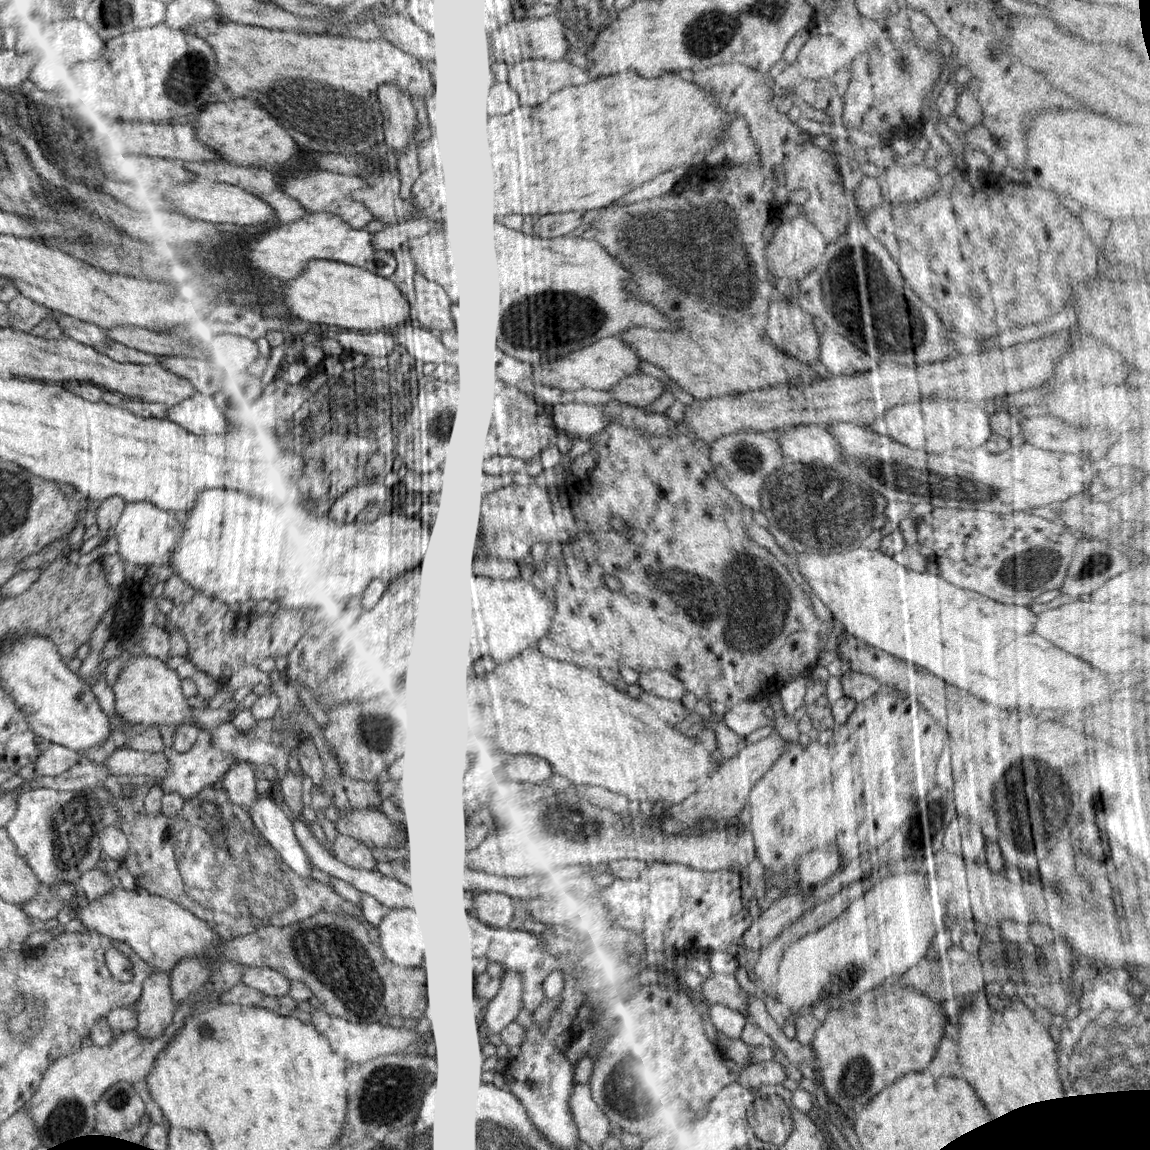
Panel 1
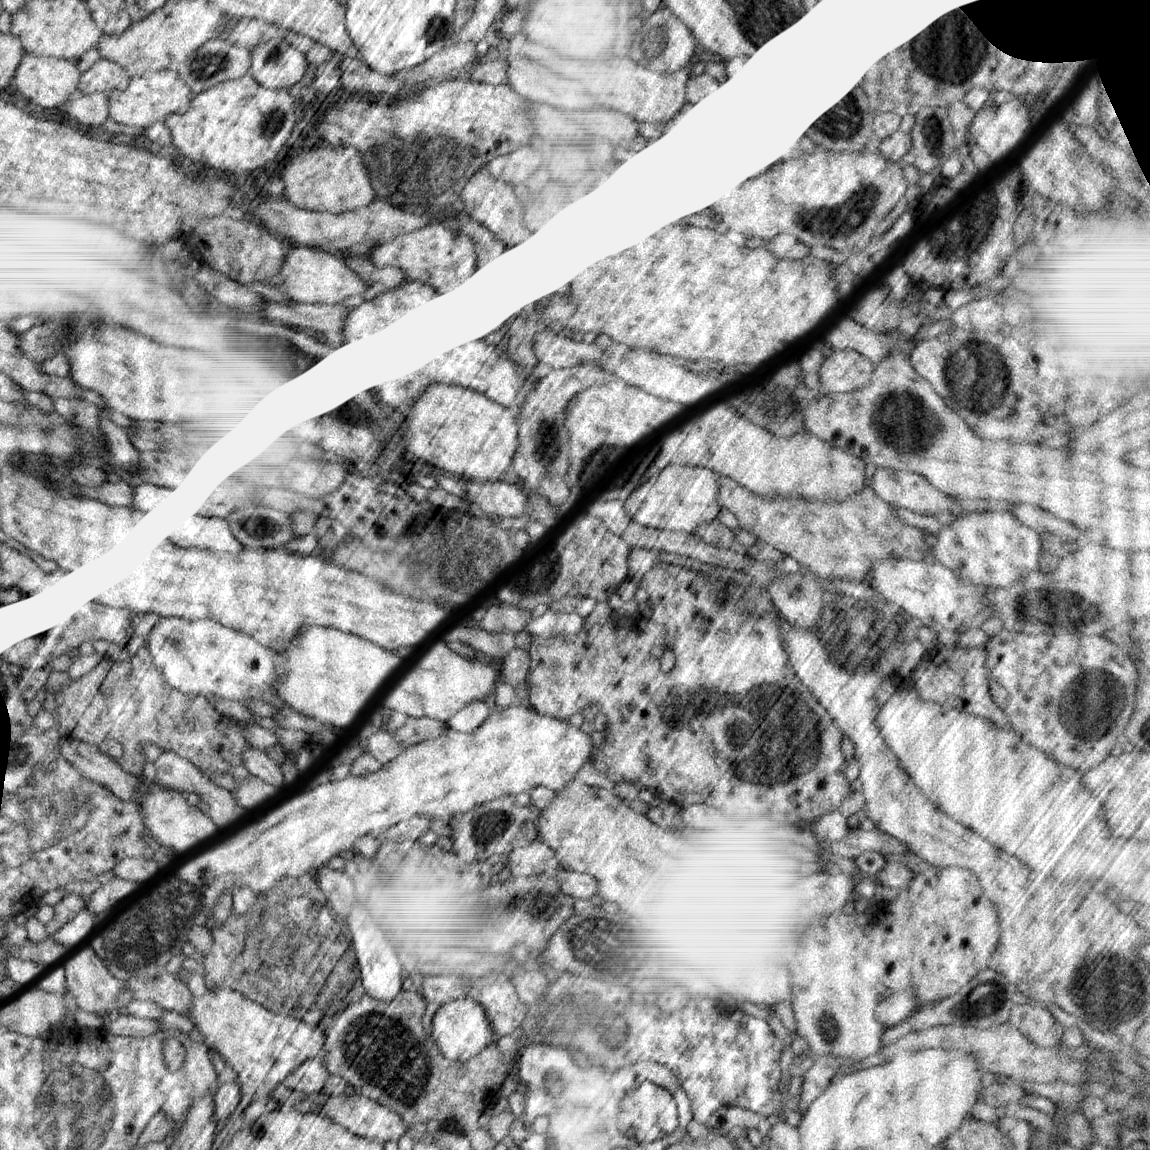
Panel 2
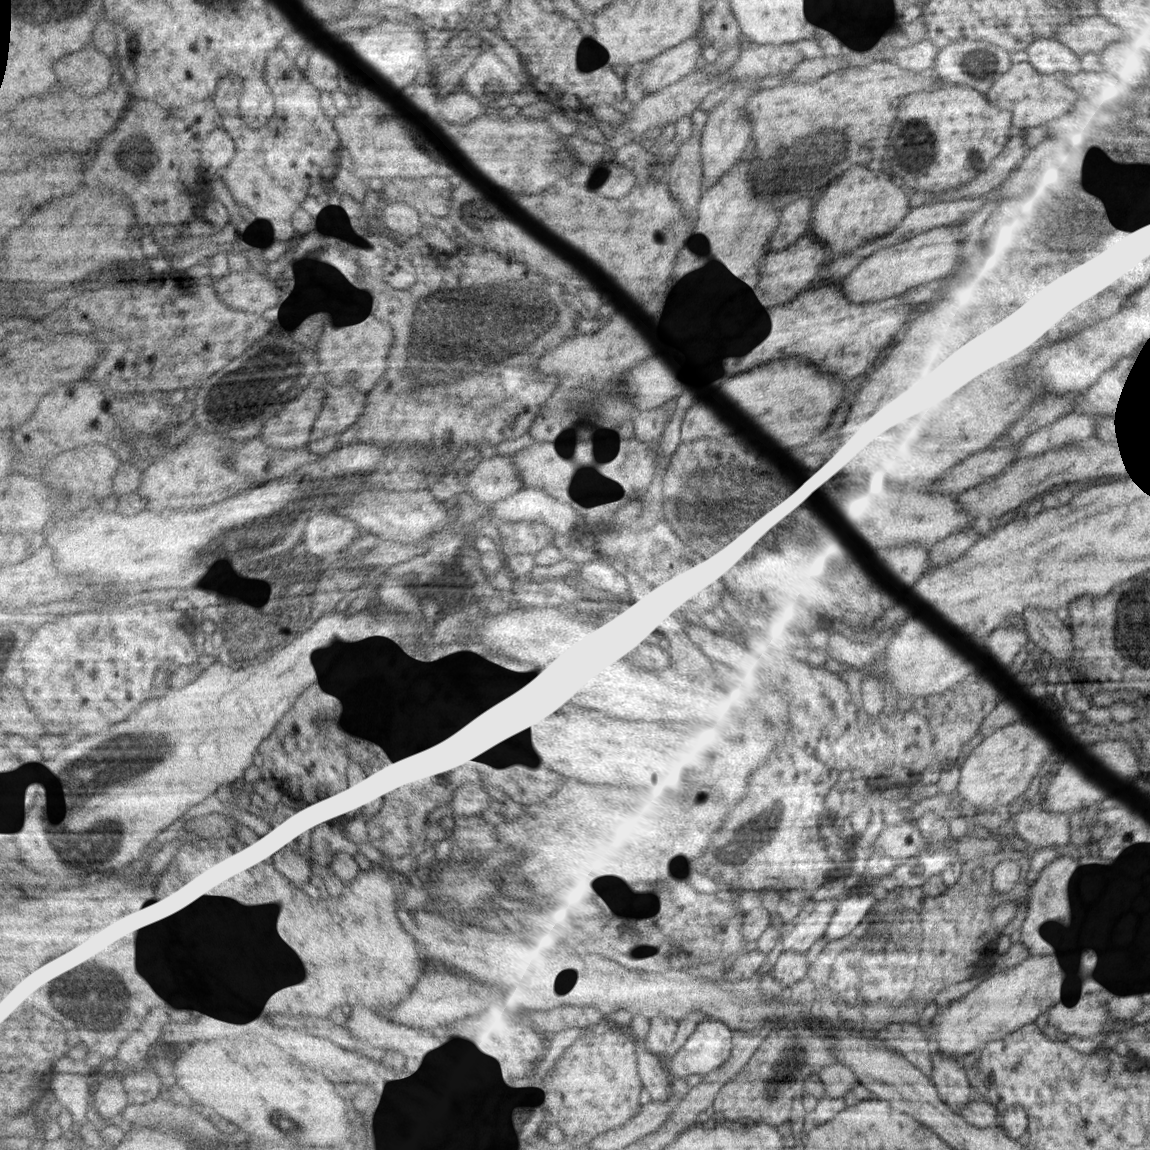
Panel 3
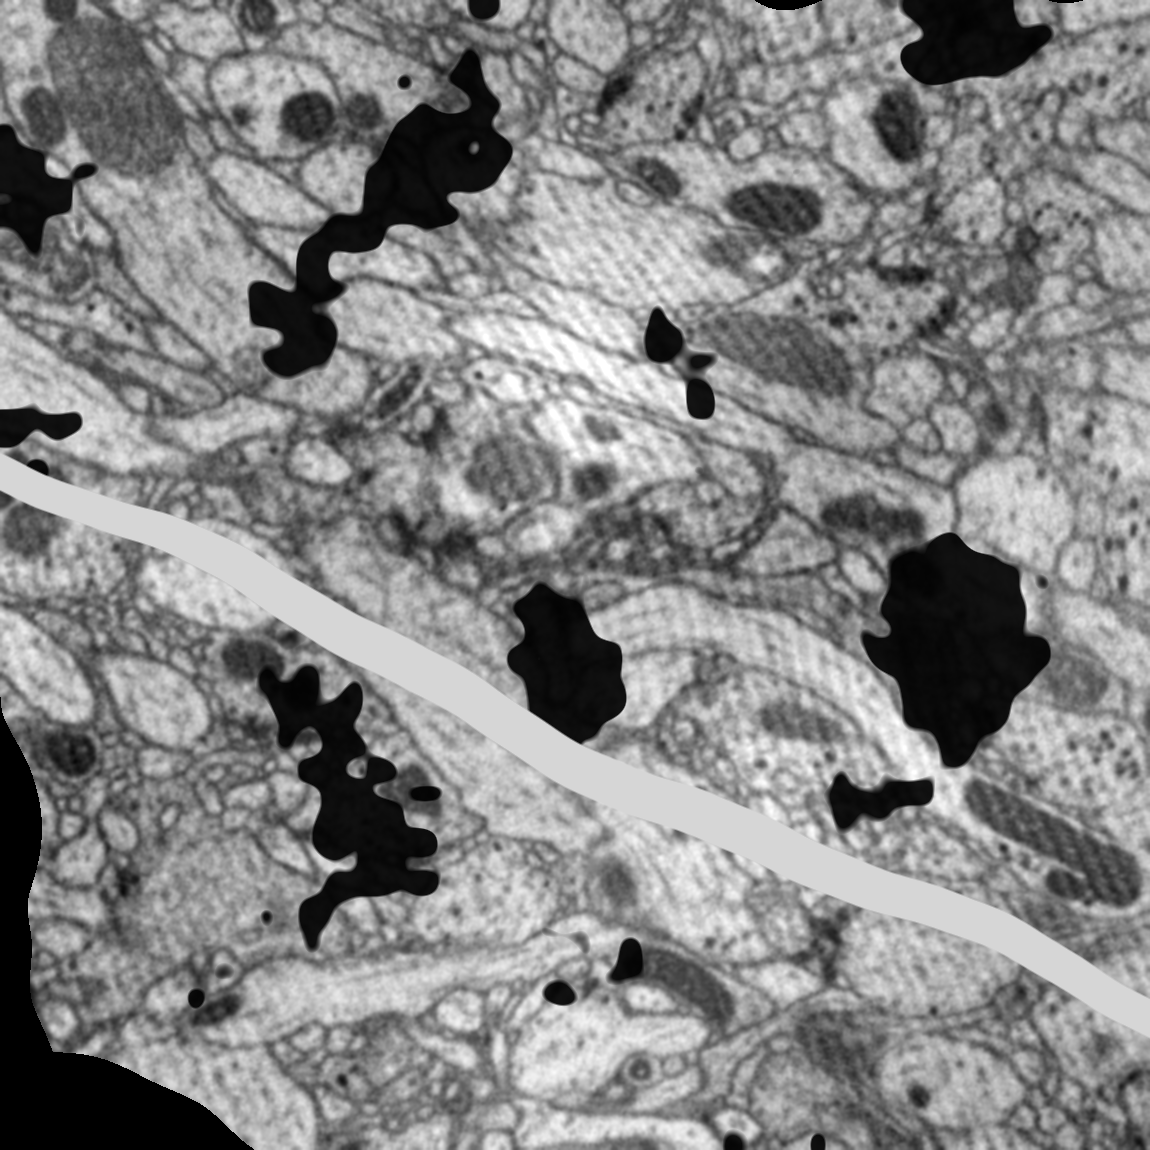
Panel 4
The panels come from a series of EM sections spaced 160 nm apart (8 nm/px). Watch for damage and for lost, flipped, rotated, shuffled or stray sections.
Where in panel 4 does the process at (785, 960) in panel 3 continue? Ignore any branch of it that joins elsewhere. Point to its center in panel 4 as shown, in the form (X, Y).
(355, 905)

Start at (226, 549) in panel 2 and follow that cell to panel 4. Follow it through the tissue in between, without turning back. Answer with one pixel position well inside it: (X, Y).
(314, 460)

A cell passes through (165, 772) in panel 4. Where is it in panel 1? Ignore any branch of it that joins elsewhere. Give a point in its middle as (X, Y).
(56, 760)

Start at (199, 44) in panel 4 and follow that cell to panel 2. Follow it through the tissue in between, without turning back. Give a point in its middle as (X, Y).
(152, 97)

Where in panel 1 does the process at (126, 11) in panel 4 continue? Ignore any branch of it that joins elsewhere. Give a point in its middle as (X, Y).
(7, 70)

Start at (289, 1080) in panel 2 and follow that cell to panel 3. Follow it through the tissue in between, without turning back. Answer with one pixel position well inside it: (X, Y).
(837, 1082)

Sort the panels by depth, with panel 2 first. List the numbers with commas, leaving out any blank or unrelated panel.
2, 1, 3, 4

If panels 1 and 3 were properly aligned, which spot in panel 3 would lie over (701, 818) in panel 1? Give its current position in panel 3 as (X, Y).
(463, 960)

